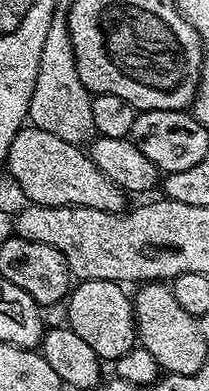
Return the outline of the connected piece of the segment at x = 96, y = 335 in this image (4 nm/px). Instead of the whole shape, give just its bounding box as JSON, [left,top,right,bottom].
[67,280,137,360]

